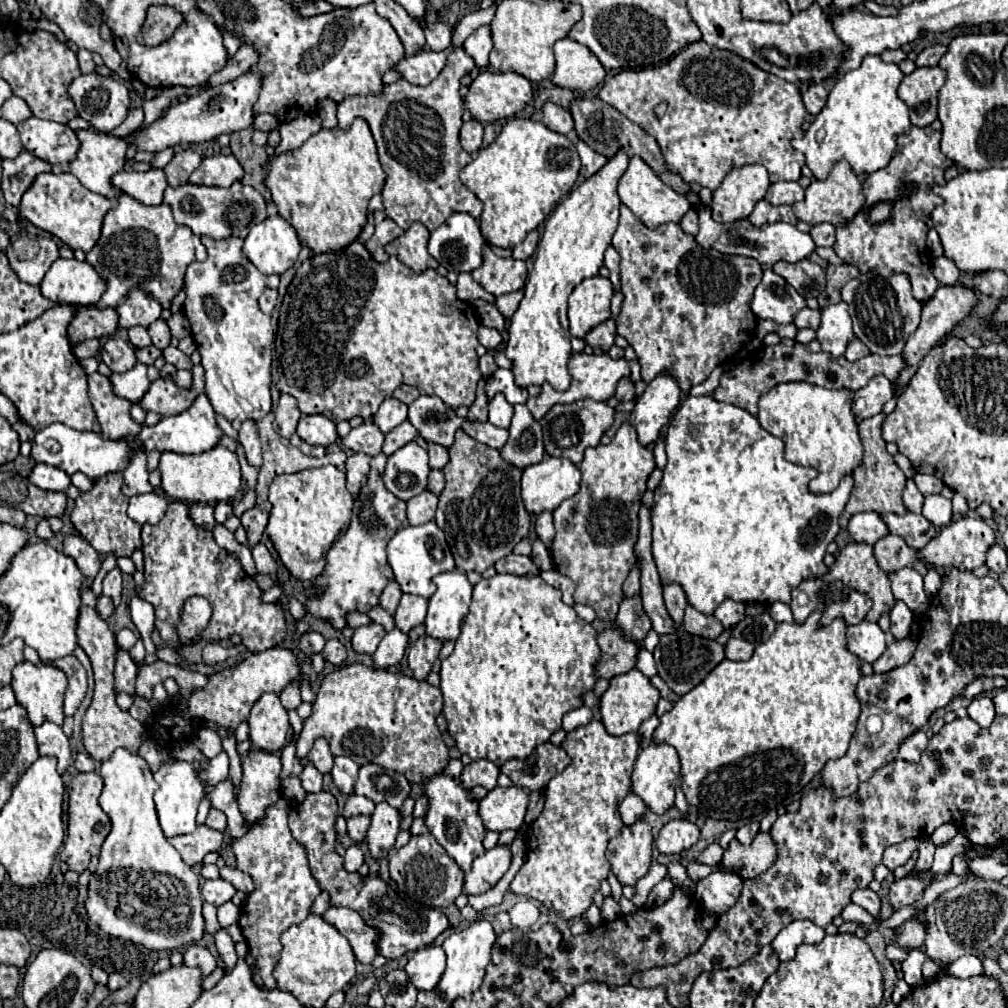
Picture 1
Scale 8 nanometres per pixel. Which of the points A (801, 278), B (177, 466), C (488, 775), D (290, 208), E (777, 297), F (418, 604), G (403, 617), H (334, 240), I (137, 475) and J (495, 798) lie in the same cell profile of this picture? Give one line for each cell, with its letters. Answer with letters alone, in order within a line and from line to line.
A
B
C
D H
E
F G
I
J

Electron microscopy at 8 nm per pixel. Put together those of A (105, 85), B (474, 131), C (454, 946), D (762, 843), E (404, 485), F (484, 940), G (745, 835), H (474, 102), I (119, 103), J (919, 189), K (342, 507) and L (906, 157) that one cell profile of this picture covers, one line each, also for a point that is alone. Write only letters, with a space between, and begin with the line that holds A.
A I
B
C F
D
E
G
H
J L
K

